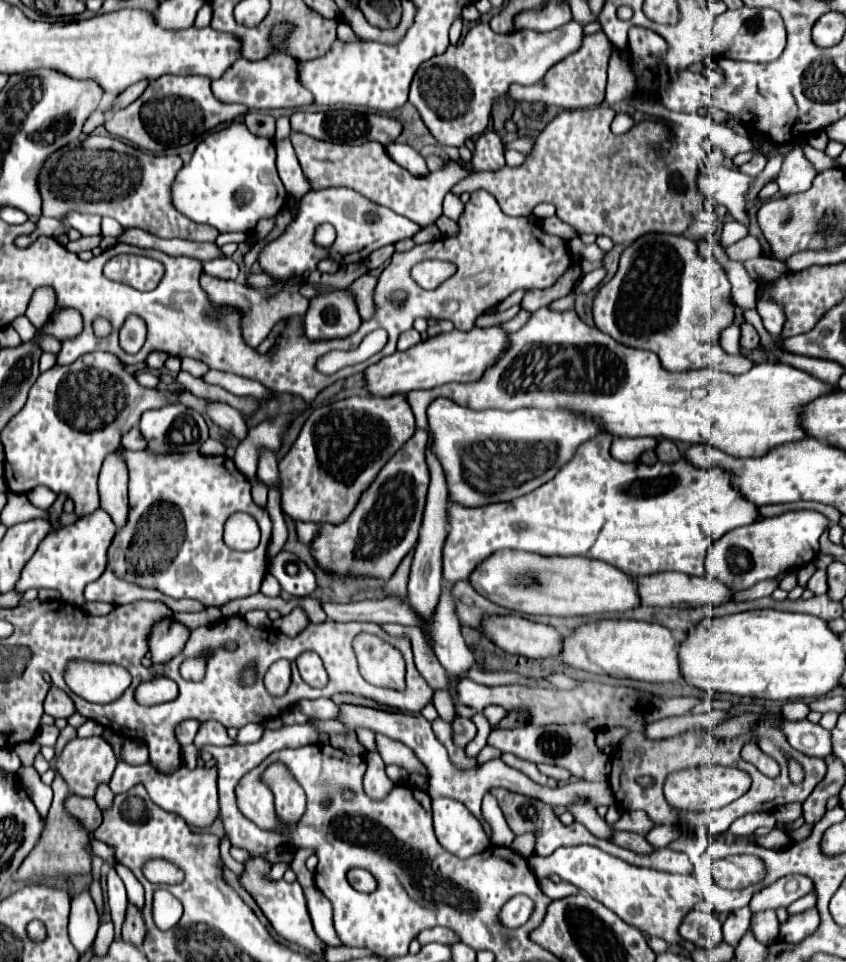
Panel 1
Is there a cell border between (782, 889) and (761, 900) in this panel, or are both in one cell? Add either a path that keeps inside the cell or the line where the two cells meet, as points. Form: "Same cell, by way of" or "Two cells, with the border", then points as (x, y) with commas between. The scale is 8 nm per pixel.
Same cell, by way of (771, 894)

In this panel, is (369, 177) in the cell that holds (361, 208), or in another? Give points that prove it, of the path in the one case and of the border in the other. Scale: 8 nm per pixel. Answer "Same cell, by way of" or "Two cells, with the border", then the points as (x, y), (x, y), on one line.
Two cells, with the border (326, 189), (330, 187), (353, 189), (356, 193), (362, 194), (362, 197), (378, 205), (390, 208), (401, 215)

